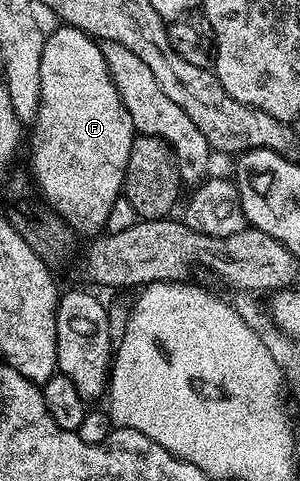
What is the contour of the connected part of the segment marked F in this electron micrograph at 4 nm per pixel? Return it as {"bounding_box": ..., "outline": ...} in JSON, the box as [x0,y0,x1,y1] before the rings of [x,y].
{"bounding_box":[32,25,136,232],"outline":[[[58,25],[58,28],[51,35],[49,32],[45,36],[42,44],[42,56],[40,57],[40,109],[32,130],[34,130],[34,171],[32,170],[32,178],[42,198],[53,207],[63,221],[74,228],[75,232],[98,230],[101,232],[108,221],[108,213],[112,213],[112,205],[116,205],[116,201],[123,194],[126,166],[128,165],[129,153],[132,150],[136,132],[132,125],[132,117],[112,81],[99,40],[95,39],[93,35],[85,35],[83,31],[75,27]]]}

